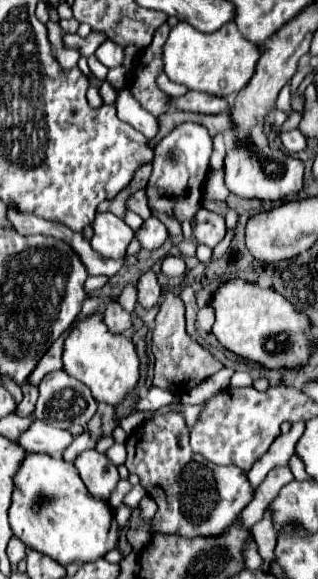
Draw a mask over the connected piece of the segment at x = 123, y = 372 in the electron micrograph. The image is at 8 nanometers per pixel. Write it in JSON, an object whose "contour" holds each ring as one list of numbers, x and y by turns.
{"contour":[[96,314,74,326,74,330,64,342,62,360,64,370,82,384,86,384,96,402,110,404,112,408,124,402,134,392,140,380,140,360,132,340,126,336,110,334,102,318]]}

